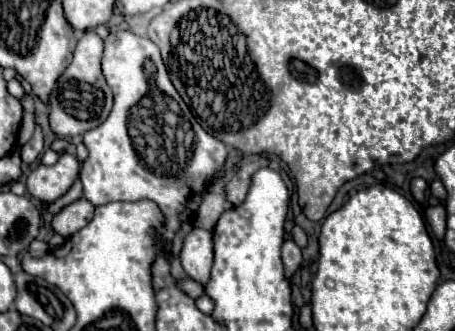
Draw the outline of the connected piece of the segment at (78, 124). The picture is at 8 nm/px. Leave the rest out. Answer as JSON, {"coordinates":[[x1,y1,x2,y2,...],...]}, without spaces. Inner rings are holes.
{"coordinates":[[85,31,75,47,71,65,57,79,49,99,49,123,59,137,75,137,99,127,113,109,113,93,101,75,103,41,95,31]]}

